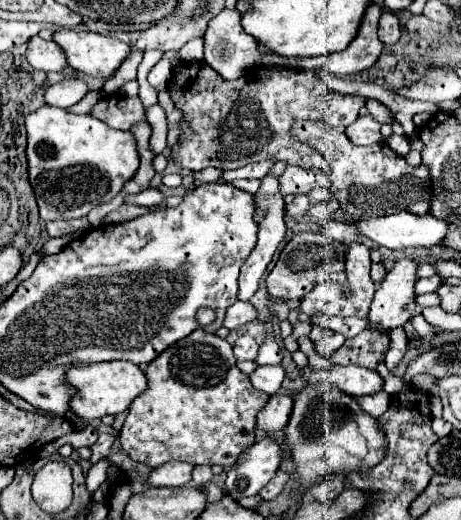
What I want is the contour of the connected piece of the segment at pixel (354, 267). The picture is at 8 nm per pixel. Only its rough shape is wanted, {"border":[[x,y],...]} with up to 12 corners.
{"border":[[348,245],[346,283],[316,285],[300,301],[306,315],[366,319],[376,291],[370,249]]}

